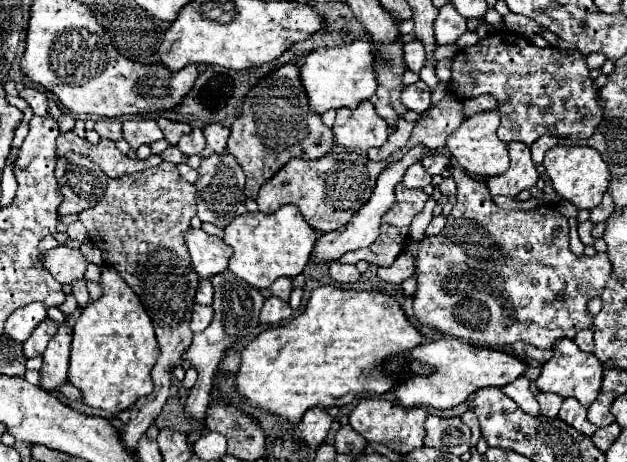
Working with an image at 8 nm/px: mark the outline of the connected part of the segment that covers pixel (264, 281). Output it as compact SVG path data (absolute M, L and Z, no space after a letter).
M284 205L270 215L256 211L236 217L224 229L224 241L234 249L228 269L248 285L264 289L270 287L278 277L296 277L302 273L304 265L310 261L316 231L304 221L296 205Z

